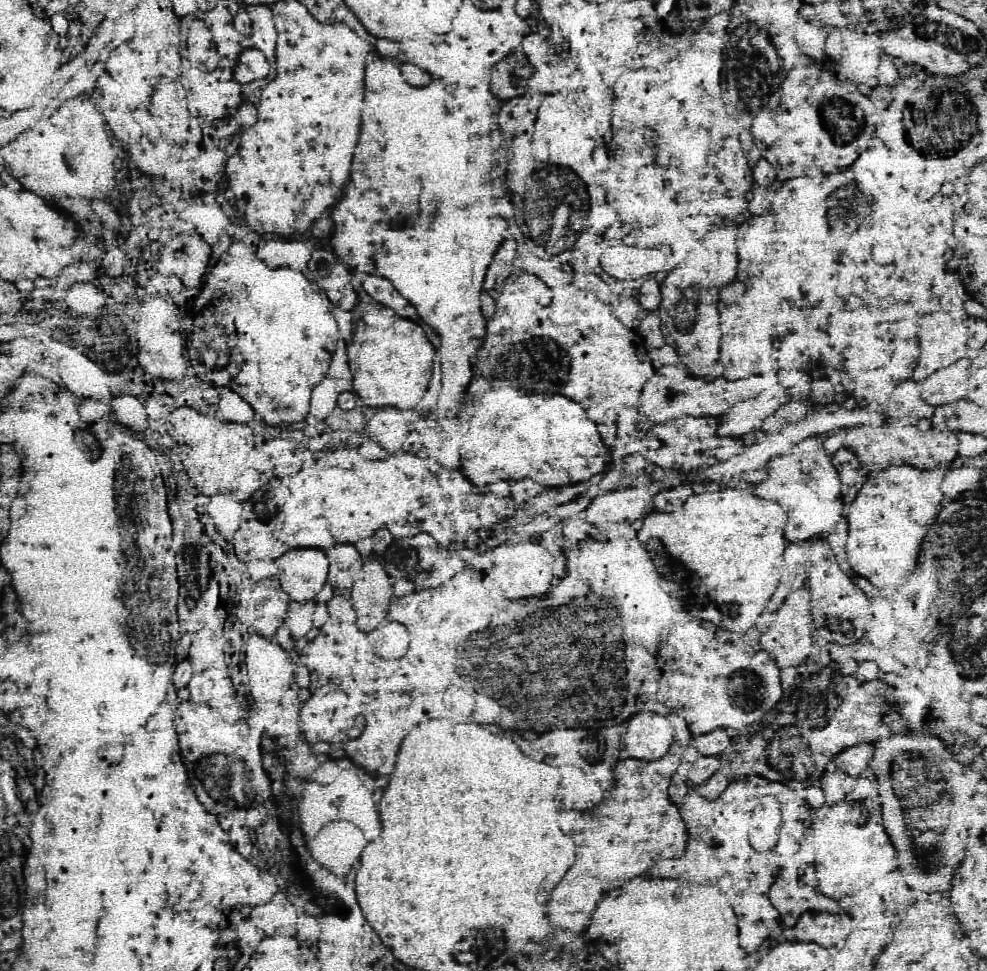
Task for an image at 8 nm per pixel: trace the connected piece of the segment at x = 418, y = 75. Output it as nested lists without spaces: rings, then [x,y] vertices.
[[[402,63],[400,71],[402,71],[404,79],[414,87],[424,87],[430,83],[430,75],[426,71],[422,71],[420,67],[416,67],[414,63]]]

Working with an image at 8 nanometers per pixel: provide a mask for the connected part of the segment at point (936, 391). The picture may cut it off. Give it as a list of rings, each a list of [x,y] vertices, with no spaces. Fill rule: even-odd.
[[[962,357],[944,369],[934,371],[926,381],[920,383],[922,397],[930,405],[948,405],[960,401],[968,393],[968,367],[970,359]]]

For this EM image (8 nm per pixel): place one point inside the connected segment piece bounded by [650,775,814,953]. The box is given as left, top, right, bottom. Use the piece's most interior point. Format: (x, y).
(716, 828)

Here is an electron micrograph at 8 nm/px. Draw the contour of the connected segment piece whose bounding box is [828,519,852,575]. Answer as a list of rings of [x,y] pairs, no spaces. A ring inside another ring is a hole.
[[[840,519],[840,521],[838,521],[836,529],[834,529],[834,531],[832,531],[832,535],[828,537],[828,543],[830,543],[830,547],[832,547],[832,551],[834,551],[836,559],[838,559],[838,565],[844,569],[844,573],[846,573],[846,575],[850,575],[852,571],[850,571],[850,567],[848,567],[848,561],[846,561],[848,525],[846,525],[846,521],[844,521],[844,519]]]

